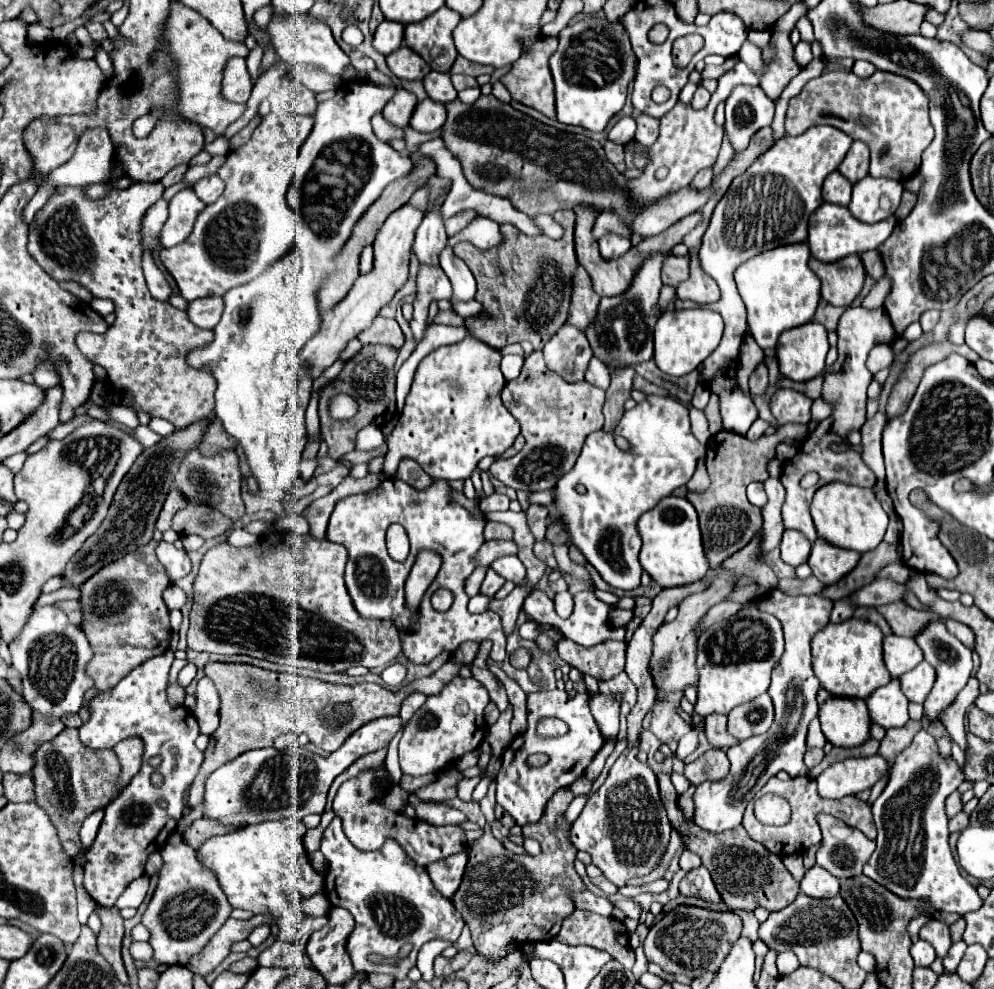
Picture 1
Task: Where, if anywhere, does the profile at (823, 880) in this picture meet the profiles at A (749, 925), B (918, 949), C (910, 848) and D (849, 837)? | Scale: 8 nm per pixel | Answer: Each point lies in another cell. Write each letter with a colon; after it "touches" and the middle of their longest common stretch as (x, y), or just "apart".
A: apart
B: apart
C: apart
D: touches (828, 871)

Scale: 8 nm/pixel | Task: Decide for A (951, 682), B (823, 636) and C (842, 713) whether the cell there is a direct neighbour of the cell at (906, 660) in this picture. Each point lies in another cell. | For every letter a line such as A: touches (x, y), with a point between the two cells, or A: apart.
A: touches (920, 648)
B: touches (883, 660)
C: apart

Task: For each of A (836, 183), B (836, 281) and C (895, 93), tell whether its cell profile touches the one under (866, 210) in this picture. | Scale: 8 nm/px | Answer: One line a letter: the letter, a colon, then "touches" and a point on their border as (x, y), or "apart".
A: touches (850, 195)
B: apart
C: touches (886, 177)

